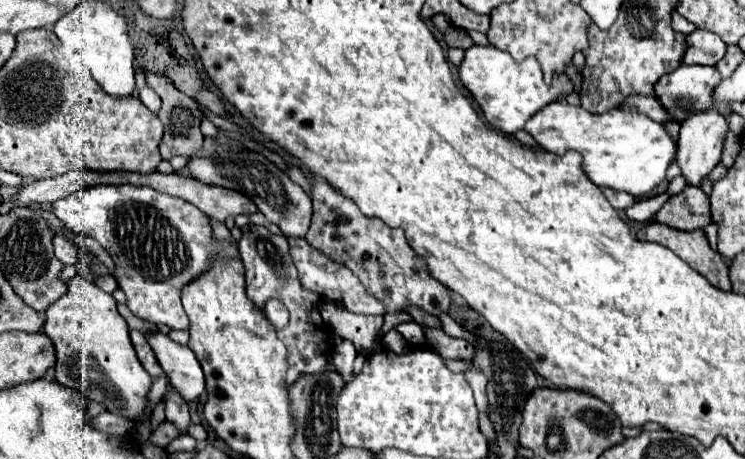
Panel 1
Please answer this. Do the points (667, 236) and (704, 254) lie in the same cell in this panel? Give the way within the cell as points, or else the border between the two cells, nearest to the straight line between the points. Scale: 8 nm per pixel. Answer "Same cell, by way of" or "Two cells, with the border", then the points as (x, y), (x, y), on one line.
Same cell, by way of (689, 252)

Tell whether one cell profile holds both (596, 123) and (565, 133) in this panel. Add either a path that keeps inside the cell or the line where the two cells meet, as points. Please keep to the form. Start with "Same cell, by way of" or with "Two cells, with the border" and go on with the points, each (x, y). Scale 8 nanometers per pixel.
Same cell, by way of (580, 139)

